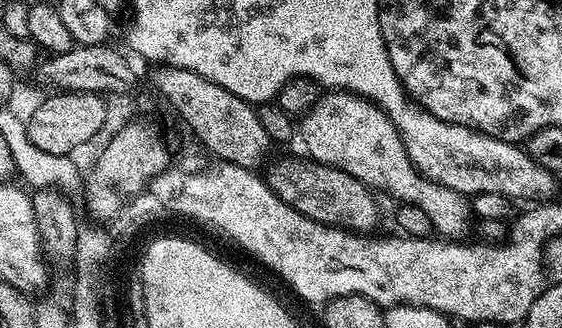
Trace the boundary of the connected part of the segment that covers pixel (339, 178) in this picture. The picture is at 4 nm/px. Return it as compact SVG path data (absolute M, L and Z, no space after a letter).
M303 154L298 155L283 156L268 166L265 179L269 190L273 190L273 194L277 194L281 202L293 206L295 212L305 214L317 222L360 234L374 233L376 193L357 178L353 178L353 174L337 170L337 166L322 164Z

